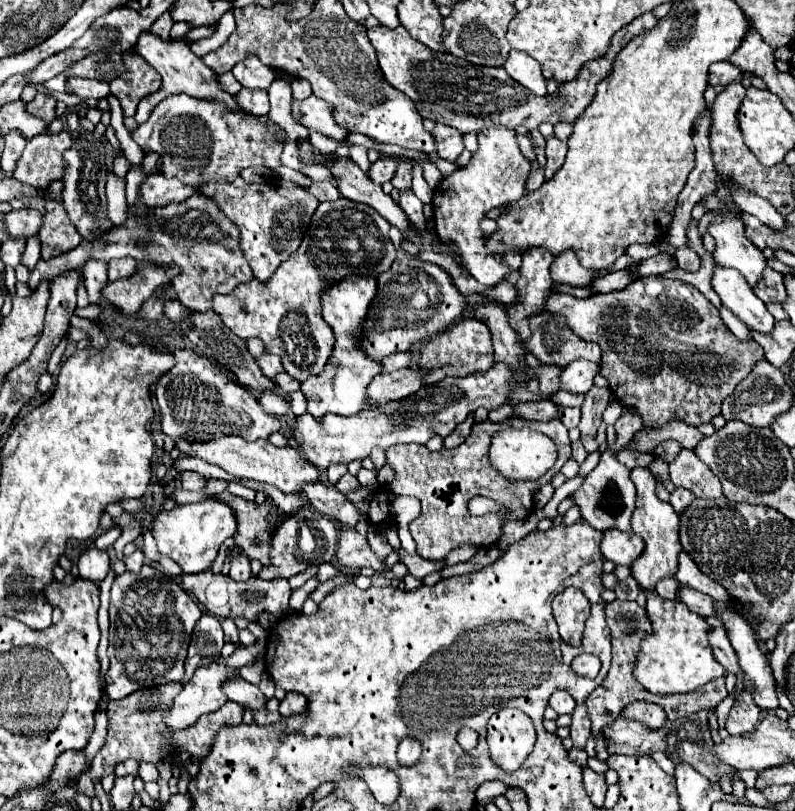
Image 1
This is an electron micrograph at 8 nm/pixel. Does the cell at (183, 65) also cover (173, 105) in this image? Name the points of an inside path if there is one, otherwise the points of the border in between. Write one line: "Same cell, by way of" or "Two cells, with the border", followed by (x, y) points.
Two cells, with the border (139, 124), (145, 123), (148, 116), (151, 116), (153, 109), (169, 95), (185, 94), (195, 99), (204, 99), (204, 102), (221, 102), (229, 110)

